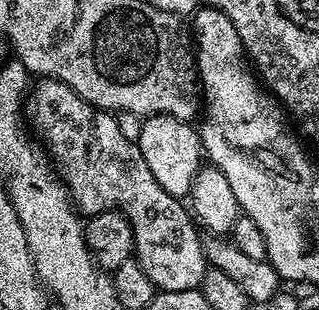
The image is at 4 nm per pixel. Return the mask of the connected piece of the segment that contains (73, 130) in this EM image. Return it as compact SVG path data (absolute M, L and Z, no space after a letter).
M44 77L35 80L27 92L24 98L24 117L29 128L33 132L35 129L42 136L41 144L79 214L91 218L106 209L115 208L126 216L134 236L134 257L140 267L144 267L144 275L152 279L155 290L167 293L198 289L201 286L208 268L206 252L202 250L203 234L189 208L179 198L168 195L160 183L156 183L156 175L148 171L148 163L144 163L144 155L140 155L137 140L130 138L129 141L126 138L125 131L118 126L119 118L115 114L97 109L62 81Z

